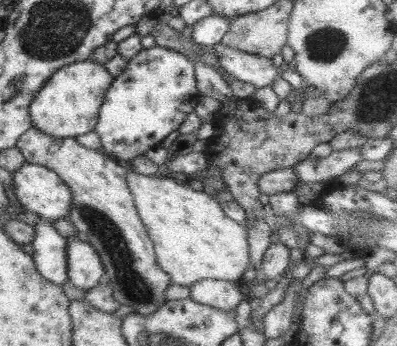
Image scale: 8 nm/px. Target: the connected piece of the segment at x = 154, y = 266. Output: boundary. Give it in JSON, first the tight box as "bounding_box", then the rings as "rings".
{"bounding_box":[16,127,170,316],"rings":[[[35,127],[29,128],[17,140],[16,148],[23,154],[27,163],[35,163],[48,167],[55,171],[67,184],[72,193],[72,204],[68,218],[79,233],[78,238],[90,243],[99,254],[105,275],[101,284],[111,286],[115,301],[123,305],[125,309],[133,309],[141,316],[151,316],[159,307],[166,303],[165,292],[169,287],[170,277],[159,267],[155,248],[151,241],[147,228],[139,217],[133,194],[127,185],[126,175],[130,171],[123,162],[119,162],[112,156],[101,150],[87,149],[73,137],[51,137]]]}

